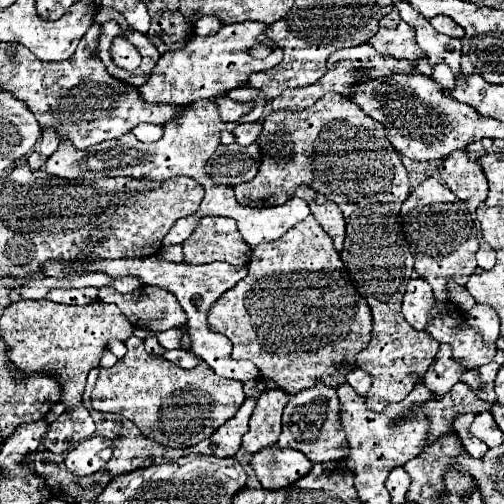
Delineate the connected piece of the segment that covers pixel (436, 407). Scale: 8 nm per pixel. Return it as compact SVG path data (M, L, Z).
M458 382L442 398L432 396L432 400L428 400L426 406L416 406L414 414L424 412L424 416L430 420L428 444L432 444L432 442L436 442L436 438L442 438L444 434L454 432L452 424L458 414L462 414L462 412L480 414L484 410L490 410L492 406L494 406L492 402L484 402L484 400L476 398L476 394L472 394L472 390L468 390L468 384Z

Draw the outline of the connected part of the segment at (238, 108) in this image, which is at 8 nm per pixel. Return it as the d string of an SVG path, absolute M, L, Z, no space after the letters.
M226 94L216 98L216 108L220 114L222 122L236 122L238 118L247 114L253 107L252 103L242 104L232 98L228 98Z

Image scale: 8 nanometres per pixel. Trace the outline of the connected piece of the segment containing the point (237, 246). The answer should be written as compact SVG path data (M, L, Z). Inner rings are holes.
M222 217L202 218L182 248L184 262L188 264L210 264L220 260L232 266L246 266L252 254L236 222Z

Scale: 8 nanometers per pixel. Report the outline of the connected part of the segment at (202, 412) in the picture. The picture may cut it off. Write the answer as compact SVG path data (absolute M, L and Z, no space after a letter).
M130 336L124 344L128 348L126 356L118 360L112 368L100 368L100 376L90 394L92 408L100 412L116 412L116 414L126 416L140 428L140 432L146 438L152 438L162 446L186 448L186 446L198 444L202 438L208 438L212 430L216 430L216 426L222 426L228 418L232 418L238 406L246 400L242 382L232 382L228 378L220 378L212 374L212 368L204 360L200 360L198 366L192 370L182 370L162 356L148 354L144 350L144 340L138 336Z

